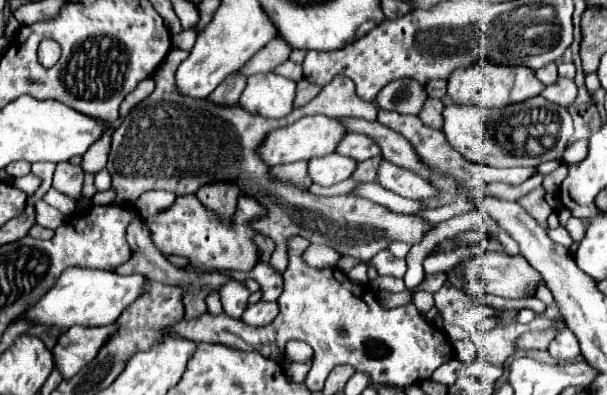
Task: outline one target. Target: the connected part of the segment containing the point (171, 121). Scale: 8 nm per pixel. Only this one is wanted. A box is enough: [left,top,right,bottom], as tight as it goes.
[107,47,431,271]

